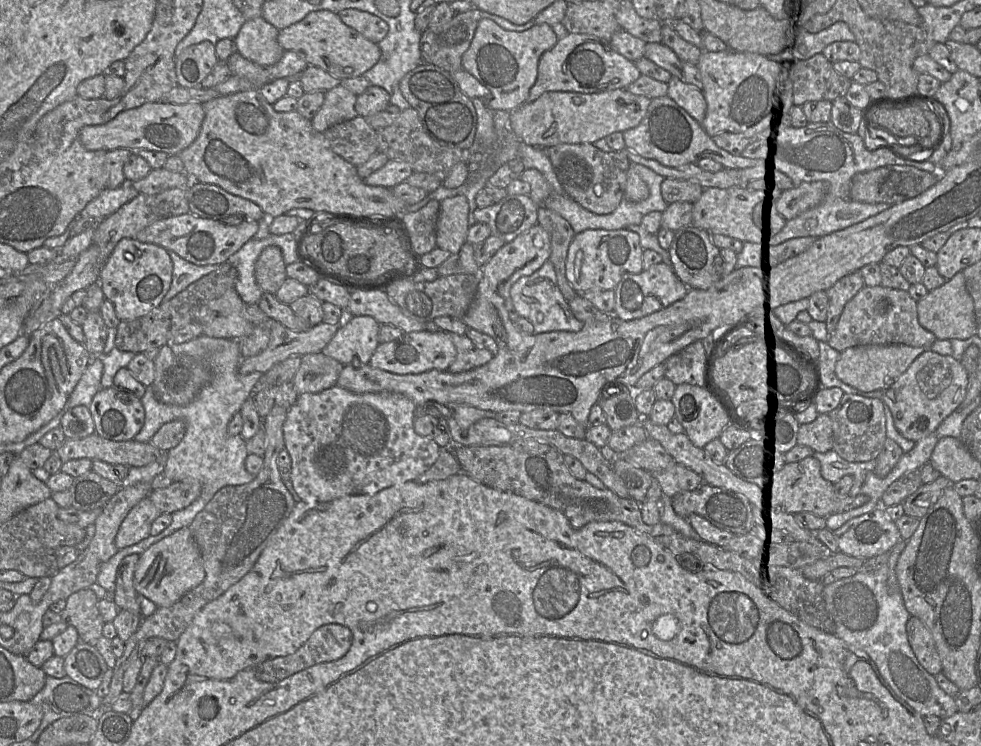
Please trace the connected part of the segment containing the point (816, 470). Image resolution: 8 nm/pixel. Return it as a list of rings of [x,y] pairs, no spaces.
[[[809,456],[801,460],[789,460],[772,476],[764,491],[774,503],[793,514],[806,511],[824,518],[850,511],[868,501],[868,497],[862,494],[855,497],[839,495],[835,492],[834,484],[821,475],[819,460]]]

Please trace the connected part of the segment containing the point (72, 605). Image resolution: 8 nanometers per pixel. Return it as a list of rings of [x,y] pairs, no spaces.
[[[91,588],[82,589],[66,599],[66,607],[61,612],[62,620],[74,626],[80,642],[95,646],[103,636],[105,624],[98,609],[99,599]]]

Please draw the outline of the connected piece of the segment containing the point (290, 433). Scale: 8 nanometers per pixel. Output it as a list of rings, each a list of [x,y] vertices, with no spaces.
[[[337,384],[318,393],[299,394],[296,402],[287,410],[283,424],[285,448],[291,457],[291,481],[301,500],[306,502],[328,502],[355,494],[375,494],[387,487],[407,481],[415,481],[437,460],[441,447],[431,438],[418,435],[413,427],[417,405],[409,398],[391,392],[354,393]]]

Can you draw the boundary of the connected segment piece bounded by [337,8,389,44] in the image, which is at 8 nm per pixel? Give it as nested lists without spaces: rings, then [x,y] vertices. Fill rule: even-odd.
[[[349,8],[337,14],[347,26],[355,29],[376,44],[388,34],[389,27],[387,23],[367,11]]]

